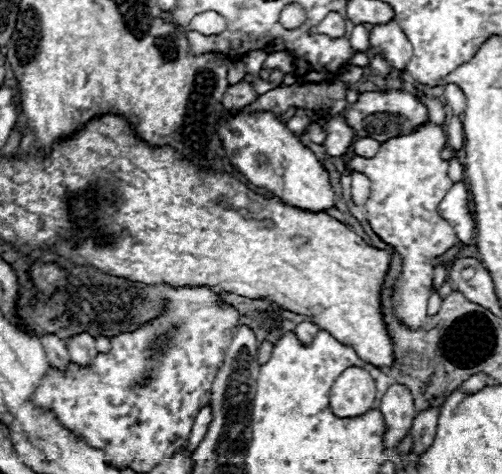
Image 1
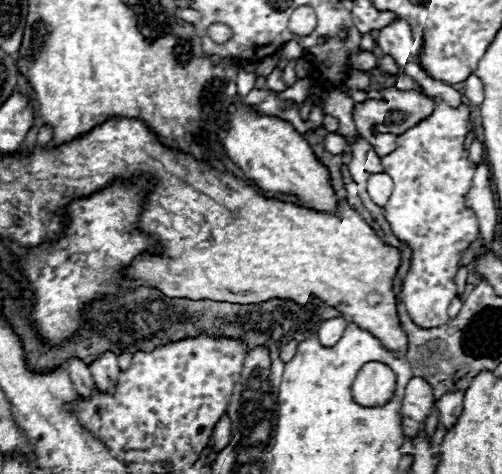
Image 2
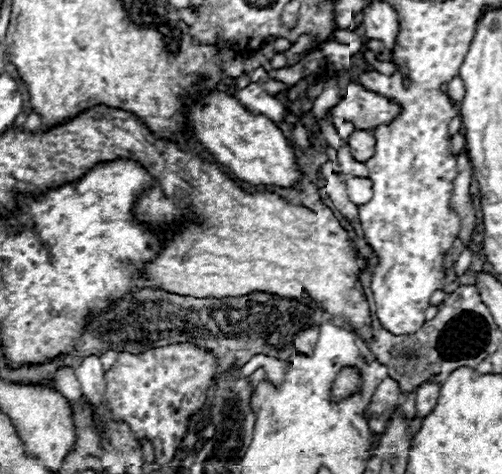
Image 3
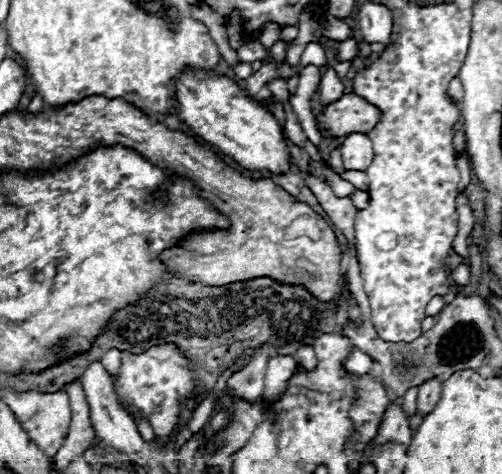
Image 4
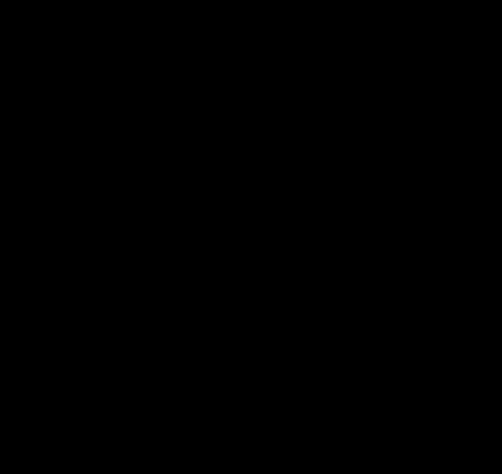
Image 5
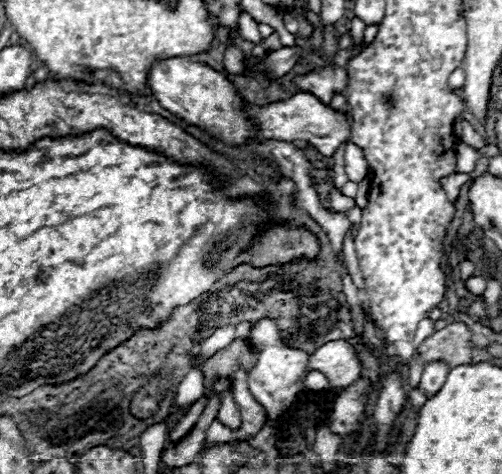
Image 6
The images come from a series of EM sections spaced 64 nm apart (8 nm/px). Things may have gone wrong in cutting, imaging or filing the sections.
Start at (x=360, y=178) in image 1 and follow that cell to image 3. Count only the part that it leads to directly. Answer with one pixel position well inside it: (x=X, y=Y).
(x=361, y=189)

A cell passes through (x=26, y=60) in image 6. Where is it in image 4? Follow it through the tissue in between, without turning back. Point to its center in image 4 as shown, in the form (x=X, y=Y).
(x=2, y=93)

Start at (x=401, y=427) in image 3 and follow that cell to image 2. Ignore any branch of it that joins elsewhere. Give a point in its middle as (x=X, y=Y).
(x=424, y=465)

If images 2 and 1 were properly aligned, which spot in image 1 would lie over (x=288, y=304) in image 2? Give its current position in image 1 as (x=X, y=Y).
(x=271, y=296)

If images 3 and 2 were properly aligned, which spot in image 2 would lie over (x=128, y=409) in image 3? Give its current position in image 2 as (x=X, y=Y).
(x=147, y=413)

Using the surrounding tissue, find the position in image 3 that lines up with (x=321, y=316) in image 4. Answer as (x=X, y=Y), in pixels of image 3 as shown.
(x=322, y=309)

